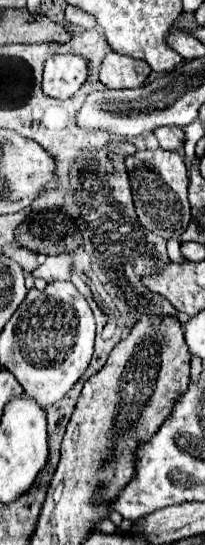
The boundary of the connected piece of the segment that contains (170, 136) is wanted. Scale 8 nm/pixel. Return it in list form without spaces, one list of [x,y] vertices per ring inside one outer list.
[[[164,126],[160,130],[154,130],[154,136],[160,142],[162,150],[180,150],[184,148],[184,130],[178,126]]]

